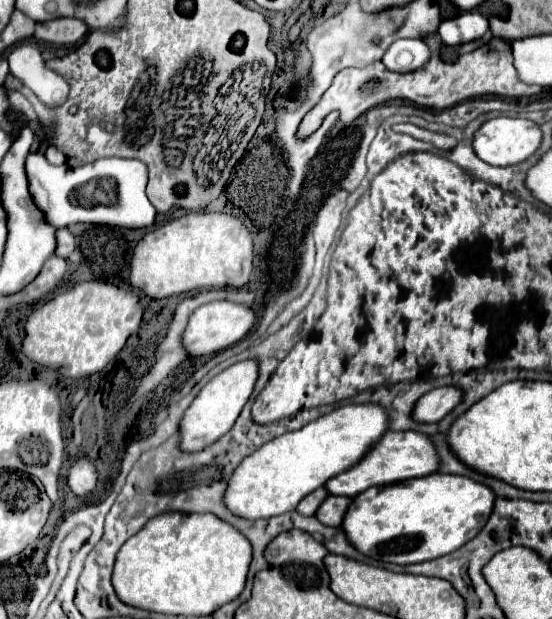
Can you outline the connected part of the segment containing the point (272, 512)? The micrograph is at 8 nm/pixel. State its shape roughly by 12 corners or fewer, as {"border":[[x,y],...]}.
{"border":[[346,405],[248,455],[224,505],[256,521],[294,511],[388,431]]}

